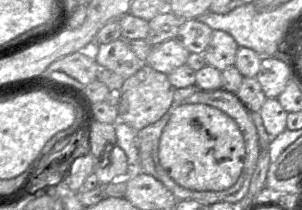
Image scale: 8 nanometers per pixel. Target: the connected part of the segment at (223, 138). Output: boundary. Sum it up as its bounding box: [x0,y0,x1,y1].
[160,104,245,190]

